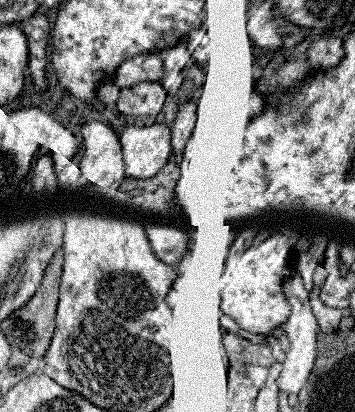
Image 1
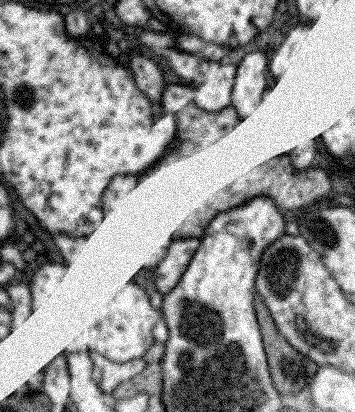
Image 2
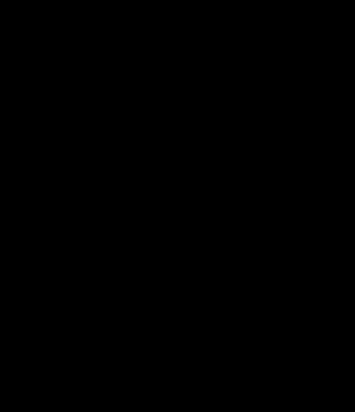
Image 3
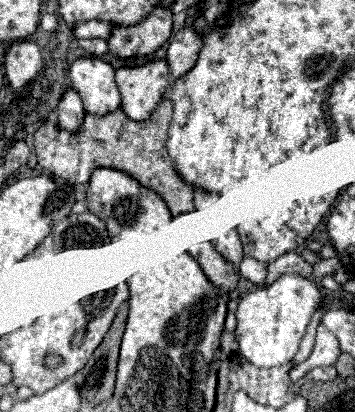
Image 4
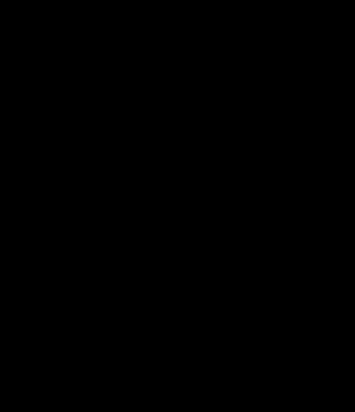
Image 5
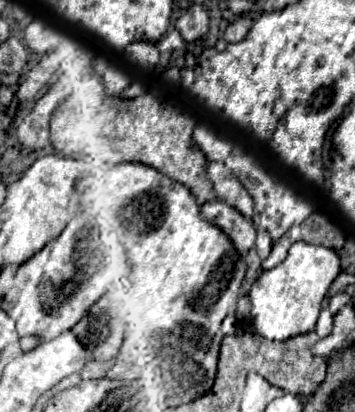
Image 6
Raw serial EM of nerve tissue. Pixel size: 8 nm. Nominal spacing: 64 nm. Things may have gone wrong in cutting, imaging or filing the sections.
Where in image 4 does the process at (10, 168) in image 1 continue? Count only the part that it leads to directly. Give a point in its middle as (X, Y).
(22, 62)

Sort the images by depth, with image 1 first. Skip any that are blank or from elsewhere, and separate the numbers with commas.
1, 2, 4, 6

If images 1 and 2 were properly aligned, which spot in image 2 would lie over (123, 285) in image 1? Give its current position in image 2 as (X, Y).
(203, 320)

